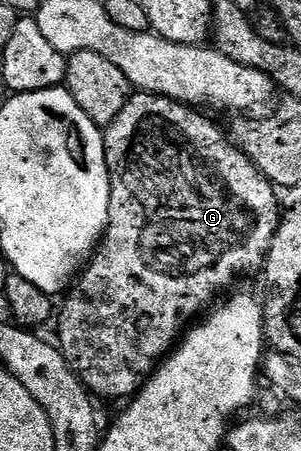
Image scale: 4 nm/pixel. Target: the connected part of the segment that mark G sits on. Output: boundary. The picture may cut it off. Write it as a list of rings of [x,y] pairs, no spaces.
[[[137,92],[130,97],[123,112],[115,116],[113,123],[104,127],[105,159],[109,169],[109,187],[111,188],[109,223],[105,229],[105,236],[101,239],[91,261],[84,267],[83,273],[76,279],[72,289],[68,291],[64,299],[66,300],[65,307],[62,310],[60,307],[59,317],[55,322],[55,327],[57,326],[55,342],[65,358],[65,363],[73,369],[73,375],[85,385],[85,389],[94,399],[132,399],[139,389],[139,383],[148,379],[162,359],[178,345],[186,329],[185,321],[193,317],[196,319],[210,305],[208,302],[224,286],[231,285],[240,274],[249,274],[252,270],[260,271],[265,265],[265,257],[269,254],[273,237],[283,217],[278,191],[269,179],[263,177],[255,163],[233,143],[230,135],[226,131],[224,134],[211,119],[204,118],[201,114],[204,113],[200,109],[184,102],[162,98],[160,94]]]

